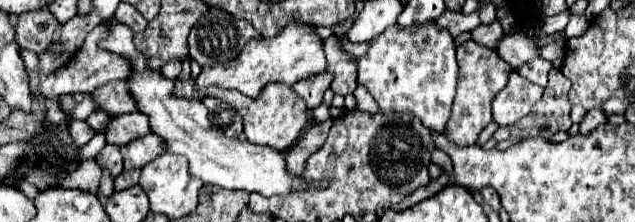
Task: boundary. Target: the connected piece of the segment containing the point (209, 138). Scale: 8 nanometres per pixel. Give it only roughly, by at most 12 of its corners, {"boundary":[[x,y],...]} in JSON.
{"boundary":[[115,17],[101,47],[131,59],[129,91],[203,183],[265,197],[305,187],[283,153],[227,139],[201,101],[173,97]]}

